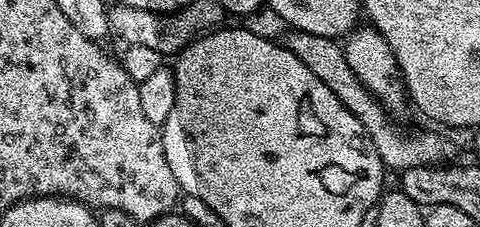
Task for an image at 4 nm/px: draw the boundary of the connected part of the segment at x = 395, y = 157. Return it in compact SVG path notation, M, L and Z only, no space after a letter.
M293 29L285 35L284 45L301 62L308 64L308 69L327 88L332 88L332 92L336 92L340 104L344 104L344 108L348 108L348 112L352 112L352 116L356 116L356 120L360 120L360 124L364 124L364 132L368 136L372 136L374 150L380 152L380 160L387 171L402 170L402 172L408 172L417 166L434 168L439 164L446 164L451 161L449 158L454 154L454 146L448 139L441 138L440 135L433 134L430 130L401 130L396 123L390 122L391 111L387 110L381 100L357 78L356 73L353 72L351 65L345 58L341 41L328 36L312 36L312 32Z

